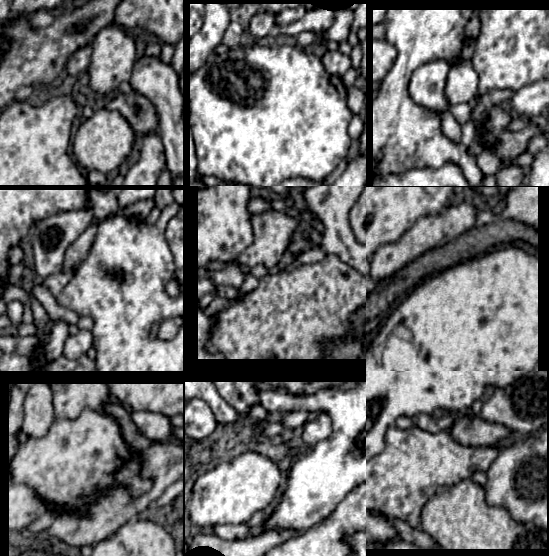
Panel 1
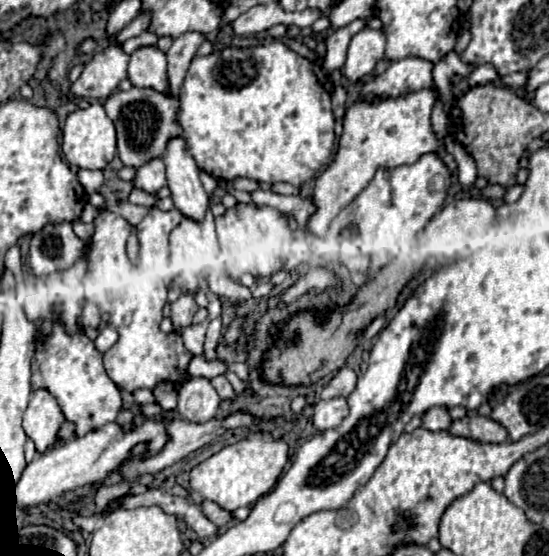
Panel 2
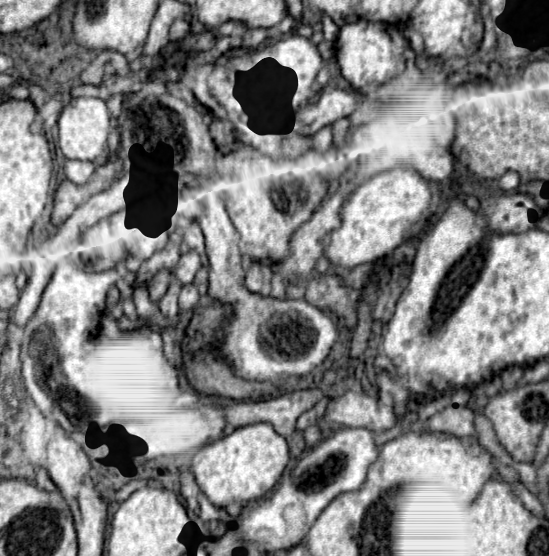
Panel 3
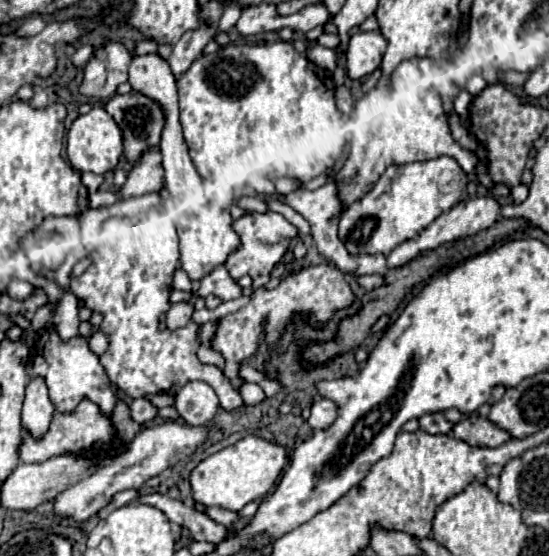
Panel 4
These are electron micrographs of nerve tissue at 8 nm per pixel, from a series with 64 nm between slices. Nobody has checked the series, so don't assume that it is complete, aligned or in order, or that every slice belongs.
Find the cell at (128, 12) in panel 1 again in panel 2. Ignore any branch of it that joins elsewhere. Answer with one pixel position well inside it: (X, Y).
(177, 7)

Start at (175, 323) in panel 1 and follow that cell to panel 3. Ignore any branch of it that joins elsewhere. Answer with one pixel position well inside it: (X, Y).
(190, 295)

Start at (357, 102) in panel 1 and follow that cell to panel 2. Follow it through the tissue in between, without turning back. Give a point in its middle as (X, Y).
(340, 95)

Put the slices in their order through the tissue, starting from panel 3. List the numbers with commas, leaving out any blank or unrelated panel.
3, 2, 4, 1

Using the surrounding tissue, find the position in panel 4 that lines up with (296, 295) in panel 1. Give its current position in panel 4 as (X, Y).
(287, 305)

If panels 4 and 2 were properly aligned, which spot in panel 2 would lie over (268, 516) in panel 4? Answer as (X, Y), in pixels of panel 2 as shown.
(270, 517)

